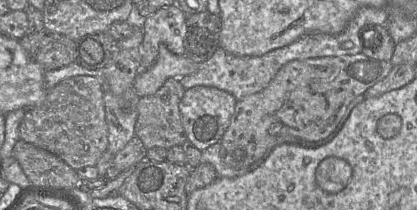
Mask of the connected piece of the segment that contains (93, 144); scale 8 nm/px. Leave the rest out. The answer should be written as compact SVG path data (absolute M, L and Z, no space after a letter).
M80 75L61 81L47 90L42 104L26 112L19 126L20 140L54 154L74 170L95 166L108 149L103 95L99 77Z

